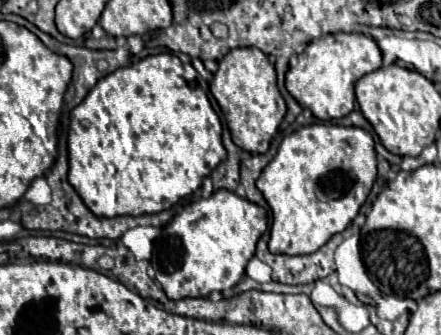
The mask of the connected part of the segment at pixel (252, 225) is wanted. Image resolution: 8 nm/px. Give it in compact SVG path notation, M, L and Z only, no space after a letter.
M218 189L206 199L198 199L184 207L168 225L162 227L164 237L156 243L150 265L154 267L154 279L164 289L168 299L186 299L186 297L208 297L212 291L224 291L234 287L242 277L248 259L254 255L256 241L268 227L268 213L264 207L238 197L232 191Z

